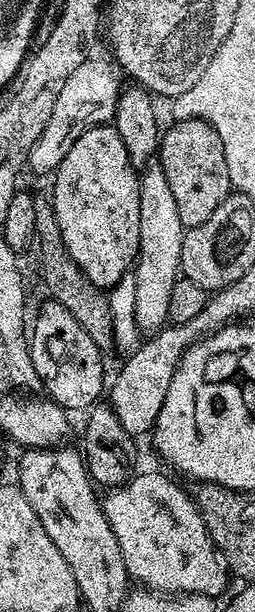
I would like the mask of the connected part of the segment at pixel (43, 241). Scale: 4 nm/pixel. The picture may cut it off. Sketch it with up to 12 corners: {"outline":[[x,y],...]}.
{"outline":[[35,192],[36,250],[53,302],[102,353],[115,348],[108,295],[70,257],[51,192]]}

